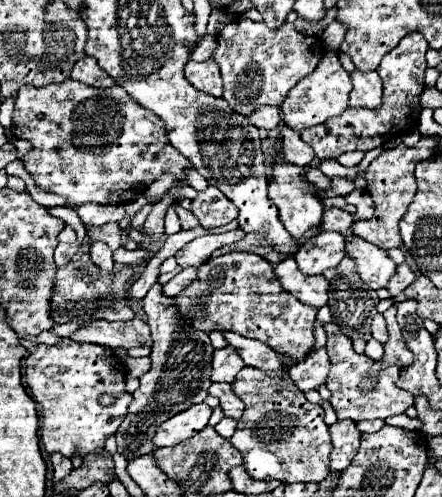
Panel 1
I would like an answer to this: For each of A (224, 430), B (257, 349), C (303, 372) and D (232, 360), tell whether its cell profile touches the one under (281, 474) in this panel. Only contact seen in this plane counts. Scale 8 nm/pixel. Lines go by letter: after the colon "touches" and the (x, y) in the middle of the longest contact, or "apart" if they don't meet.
A: touches (235, 429)
B: touches (263, 369)
C: touches (293, 381)
D: touches (237, 373)

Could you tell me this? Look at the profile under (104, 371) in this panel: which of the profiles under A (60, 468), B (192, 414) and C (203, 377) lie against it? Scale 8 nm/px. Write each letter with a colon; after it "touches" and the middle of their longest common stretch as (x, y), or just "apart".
A: touches (61, 454)
B: apart
C: touches (126, 415)

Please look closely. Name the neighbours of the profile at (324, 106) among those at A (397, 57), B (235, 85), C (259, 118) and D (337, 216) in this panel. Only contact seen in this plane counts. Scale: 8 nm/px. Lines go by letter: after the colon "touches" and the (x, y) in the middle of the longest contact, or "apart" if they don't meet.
A: touches (327, 119)
B: touches (303, 78)
C: touches (279, 115)
D: apart

